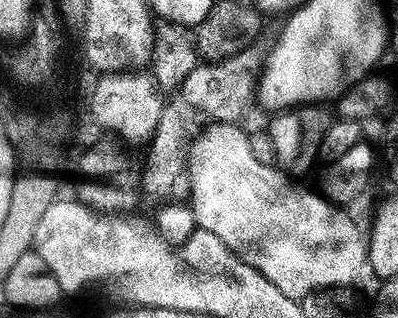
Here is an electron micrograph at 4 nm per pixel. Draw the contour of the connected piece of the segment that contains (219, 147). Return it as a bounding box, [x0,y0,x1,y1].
[186,123,368,301]

